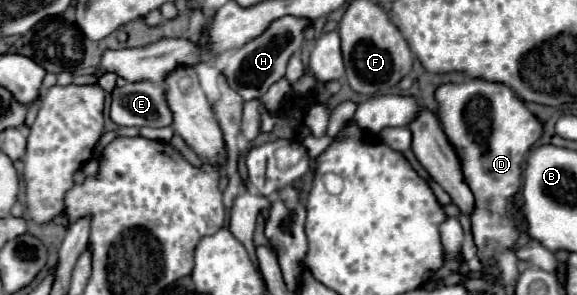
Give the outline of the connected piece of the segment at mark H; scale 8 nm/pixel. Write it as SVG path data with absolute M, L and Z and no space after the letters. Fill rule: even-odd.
M283 16L281 20L275 20L257 40L251 40L245 44L245 48L237 50L229 58L229 76L231 76L231 88L237 90L243 100L261 98L271 84L275 84L281 76L285 76L287 60L293 52L301 50L303 44L303 30L309 24L309 20L293 20L293 16Z

